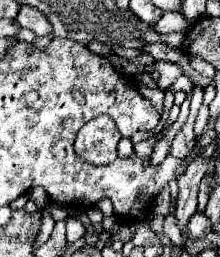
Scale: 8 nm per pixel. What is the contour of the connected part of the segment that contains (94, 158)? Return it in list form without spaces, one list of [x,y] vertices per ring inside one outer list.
[[[110,116],[90,120],[76,136],[76,154],[92,164],[110,164],[118,158],[116,144],[122,138]]]

